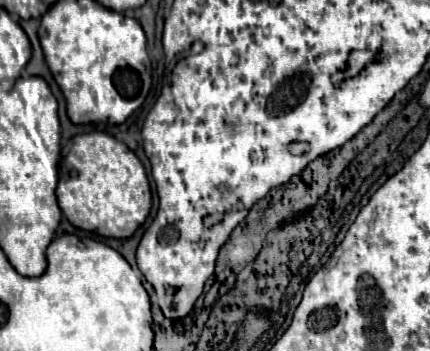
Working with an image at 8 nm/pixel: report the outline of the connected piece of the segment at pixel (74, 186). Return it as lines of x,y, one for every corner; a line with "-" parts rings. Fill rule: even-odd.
104,132
74,138
62,162
56,196
70,224
104,238
130,238
144,224
152,208
150,182
142,162
124,142

